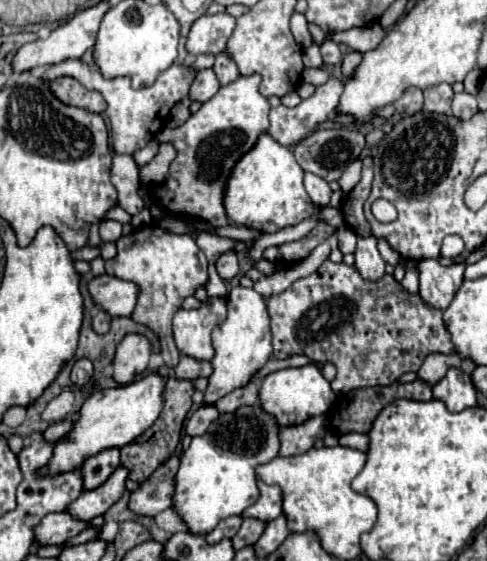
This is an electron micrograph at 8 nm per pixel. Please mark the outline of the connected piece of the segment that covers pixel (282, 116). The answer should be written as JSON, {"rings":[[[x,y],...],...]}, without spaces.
{"rings":[[[330,78],[298,106],[286,108],[280,104],[278,108],[272,108],[268,134],[284,146],[294,146],[304,136],[314,132],[334,112],[342,90],[344,84],[338,78]]]}

